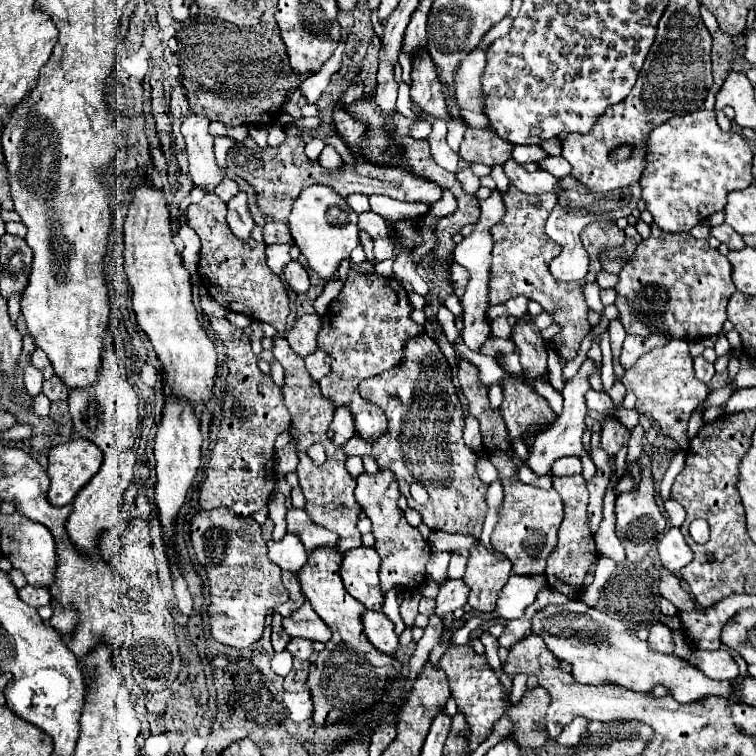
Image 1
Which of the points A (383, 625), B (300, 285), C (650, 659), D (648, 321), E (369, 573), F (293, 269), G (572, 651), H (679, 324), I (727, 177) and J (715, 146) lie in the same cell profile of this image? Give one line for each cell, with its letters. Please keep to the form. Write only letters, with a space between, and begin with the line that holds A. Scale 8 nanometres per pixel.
A
B F
C G
D H
E
I J

